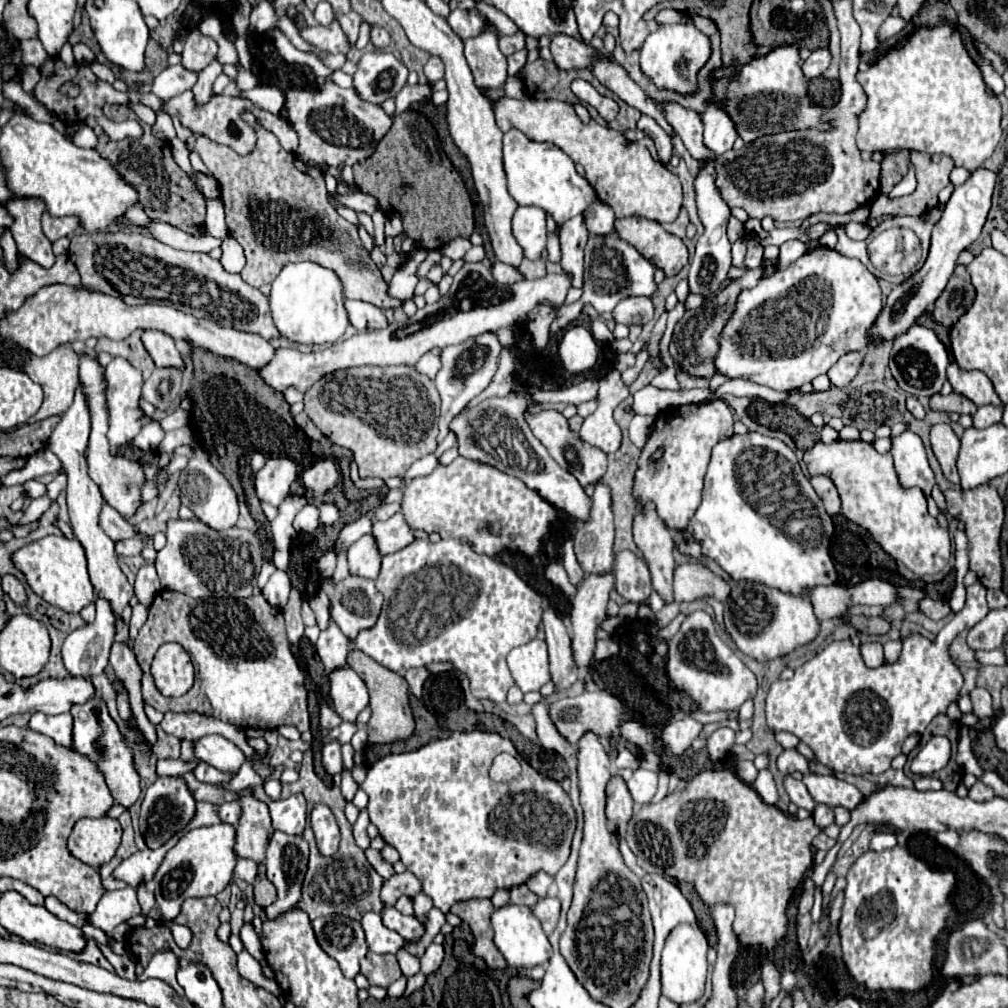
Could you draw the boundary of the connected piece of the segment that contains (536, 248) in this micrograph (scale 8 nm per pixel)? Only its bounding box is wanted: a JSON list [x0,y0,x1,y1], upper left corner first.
[513,205,547,259]

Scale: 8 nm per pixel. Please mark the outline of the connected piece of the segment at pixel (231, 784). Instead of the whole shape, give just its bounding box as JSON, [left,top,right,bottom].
[221,757,261,791]

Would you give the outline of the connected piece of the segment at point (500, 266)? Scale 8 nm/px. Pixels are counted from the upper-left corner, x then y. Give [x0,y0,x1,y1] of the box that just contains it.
[493,261,523,285]

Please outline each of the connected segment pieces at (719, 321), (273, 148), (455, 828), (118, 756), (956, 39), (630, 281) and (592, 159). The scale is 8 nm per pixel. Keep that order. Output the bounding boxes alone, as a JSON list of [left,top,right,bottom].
[[669,263,765,379],[195,109,401,309],[361,731,575,913],[71,695,141,809],[856,23,1003,171],[581,235,657,313],[493,97,683,223]]

